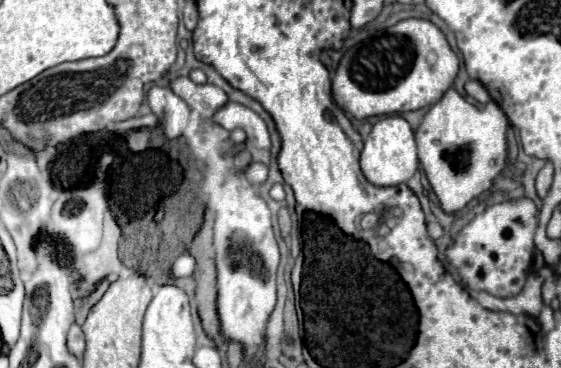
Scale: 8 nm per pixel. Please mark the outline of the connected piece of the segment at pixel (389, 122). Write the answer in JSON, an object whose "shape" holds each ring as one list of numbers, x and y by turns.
{"shape":[[386,116,372,126,372,132,362,148,360,168,366,180,374,186,396,186,408,182,414,176,414,172,418,170,416,142,410,124,402,116]]}

